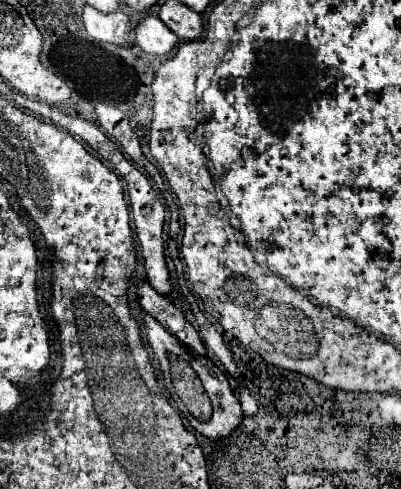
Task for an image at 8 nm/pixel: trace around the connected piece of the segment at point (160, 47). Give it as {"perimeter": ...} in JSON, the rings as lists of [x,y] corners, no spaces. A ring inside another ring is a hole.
{"perimeter":[[[148,15],[136,25],[136,45],[146,53],[166,55],[176,43],[178,37],[156,15]]]}

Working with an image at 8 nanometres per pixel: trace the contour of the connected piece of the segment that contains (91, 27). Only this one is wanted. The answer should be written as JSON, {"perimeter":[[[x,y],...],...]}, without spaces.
{"perimeter":[[[84,5],[84,27],[94,41],[108,41],[114,45],[128,45],[130,21],[124,11],[102,13],[90,5]]]}

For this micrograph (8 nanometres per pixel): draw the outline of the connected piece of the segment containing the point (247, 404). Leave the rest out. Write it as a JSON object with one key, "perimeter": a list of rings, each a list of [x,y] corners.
{"perimeter":[[[242,387],[242,391],[240,391],[240,403],[242,403],[242,411],[244,411],[244,415],[254,415],[254,413],[258,411],[256,401],[250,397],[250,393],[248,393],[246,387]]]}

